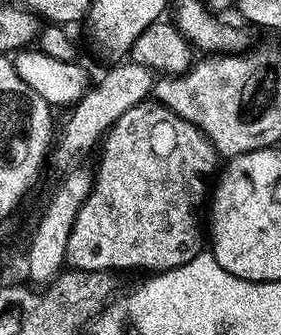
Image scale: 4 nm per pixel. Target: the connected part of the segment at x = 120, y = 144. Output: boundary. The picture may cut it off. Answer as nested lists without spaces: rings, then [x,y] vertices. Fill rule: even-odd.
[[[147,99],[132,107],[131,110],[125,111],[124,115],[117,119],[101,142],[101,149],[102,154],[98,157],[98,169],[96,167],[93,170],[91,191],[75,217],[71,237],[68,239],[65,264],[72,269],[83,269],[93,273],[108,273],[119,271],[118,269],[150,269],[146,271],[164,273],[168,269],[175,269],[192,259],[196,259],[196,255],[203,252],[204,249],[204,229],[203,226],[202,229],[198,226],[198,212],[201,209],[203,212],[204,206],[207,204],[208,190],[211,188],[212,178],[220,165],[220,155],[214,150],[211,141],[195,125],[180,119],[172,111],[168,111],[168,107],[159,105],[153,99]]]

